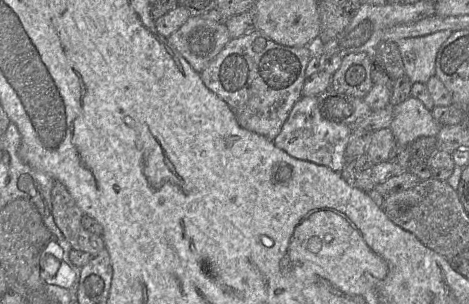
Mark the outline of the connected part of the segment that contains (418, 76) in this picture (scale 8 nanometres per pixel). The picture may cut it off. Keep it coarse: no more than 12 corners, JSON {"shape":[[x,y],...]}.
{"shape":[[446,29],[396,41],[405,75],[426,84],[435,75]]}

